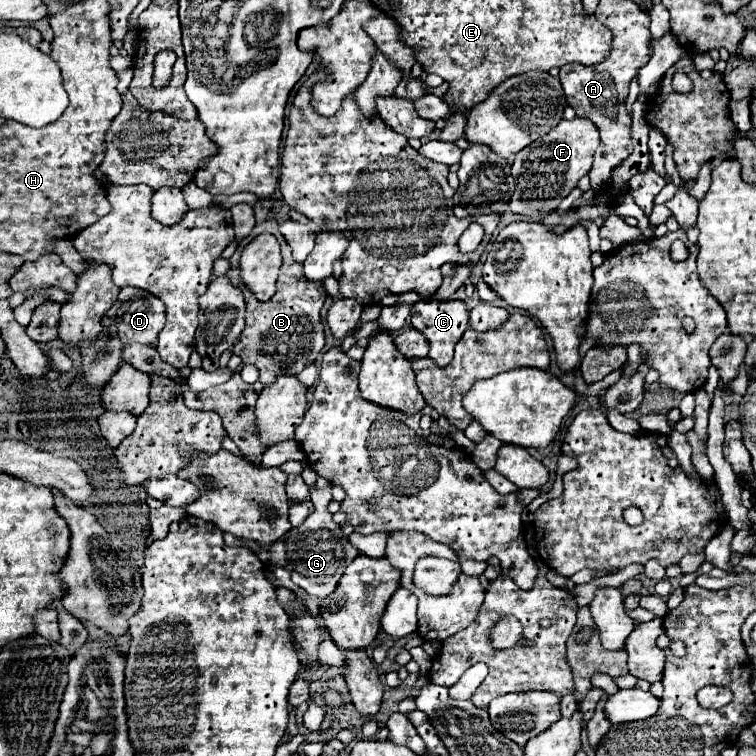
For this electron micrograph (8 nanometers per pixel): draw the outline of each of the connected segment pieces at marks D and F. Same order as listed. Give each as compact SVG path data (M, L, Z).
M134 288L120 290L118 302L108 310L108 316L116 322L118 338L124 344L154 344L166 324L162 300Z
M586 118L562 120L554 130L540 138L540 146L528 146L520 150L514 158L510 174L516 180L516 190L512 200L546 200L568 196L578 180L590 172L594 152L600 144L600 134L596 126Z

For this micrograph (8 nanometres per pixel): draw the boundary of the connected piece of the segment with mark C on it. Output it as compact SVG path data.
M418 300L412 306L412 328L428 340L428 358L432 358L436 366L448 366L454 346L468 328L466 304L460 300Z

